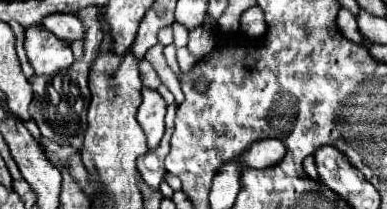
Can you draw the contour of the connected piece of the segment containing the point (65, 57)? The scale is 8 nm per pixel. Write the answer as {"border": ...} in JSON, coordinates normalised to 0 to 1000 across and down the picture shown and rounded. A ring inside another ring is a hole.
{"border":[[[83,124],[67,144],[62,220],[88,344],[109,364],[134,364],[155,335],[171,335],[191,297],[181,211],[134,172],[103,124]]]}

